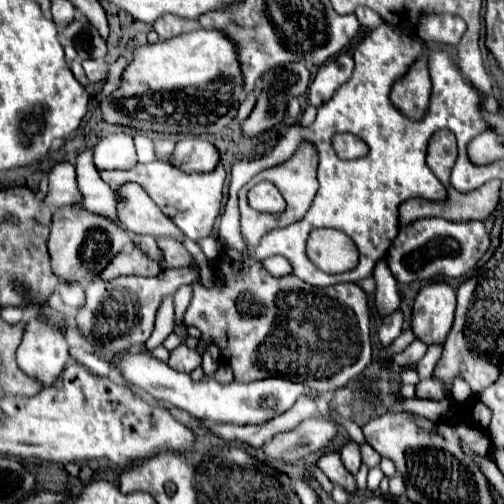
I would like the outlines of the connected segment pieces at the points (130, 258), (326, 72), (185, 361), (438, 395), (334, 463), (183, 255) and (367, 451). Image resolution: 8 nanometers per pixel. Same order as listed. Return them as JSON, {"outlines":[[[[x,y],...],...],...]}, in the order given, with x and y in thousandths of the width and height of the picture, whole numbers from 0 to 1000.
{"outlines":[[[[262,492],[254,500],[230,504],[226,516],[202,540],[202,552],[222,556],[234,548],[310,548],[313,536],[317,524],[290,512],[274,492]]],[[[671,107],[655,115],[647,127],[635,131],[627,155],[619,159],[611,187],[619,210],[639,210],[647,198],[659,194],[663,179],[687,163],[687,155],[698,151],[702,139],[702,115],[694,107]]],[[[357,683],[353,690],[345,690],[337,698],[337,714],[333,714],[337,726],[345,726],[349,734],[361,734],[361,738],[381,738],[389,726],[397,726],[397,702],[381,690],[373,690],[369,683]]],[[[853,746],[845,754],[833,754],[829,758],[829,786],[833,790],[857,790],[857,794],[877,794],[877,790],[889,790],[889,770],[881,770],[881,758]]],[[[655,893],[647,901],[639,901],[631,909],[631,925],[643,933],[643,940],[659,952],[659,956],[671,956],[675,964],[683,964],[690,976],[706,972],[706,956],[702,956],[702,944],[679,925],[679,913],[675,913],[675,901],[667,893]]],[[[313,472],[313,488],[325,500],[325,528],[329,532],[373,528],[381,516],[381,508],[369,500],[369,492],[341,472]]],[[[714,881],[714,897],[718,897],[718,913],[738,929],[738,925],[750,925],[754,917],[754,905],[742,889],[734,889],[730,881]]]]}

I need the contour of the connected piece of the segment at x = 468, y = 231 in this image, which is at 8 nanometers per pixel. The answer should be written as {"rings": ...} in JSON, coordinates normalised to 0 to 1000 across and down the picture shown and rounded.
{"rings":[[[833,433],[802,452],[794,452],[782,472],[766,516],[790,560],[857,556],[857,552],[913,552],[933,540],[956,504],[968,496],[972,472],[952,437],[933,440],[893,440],[881,433]]]}

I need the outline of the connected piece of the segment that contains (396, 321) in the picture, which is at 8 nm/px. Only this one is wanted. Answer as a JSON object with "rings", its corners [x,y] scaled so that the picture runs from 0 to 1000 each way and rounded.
{"rings":[[[786,615],[782,623],[766,627],[762,643],[754,647],[754,679],[758,683],[778,683],[782,671],[790,671],[794,659],[798,659],[798,639],[802,639],[798,615]]]}

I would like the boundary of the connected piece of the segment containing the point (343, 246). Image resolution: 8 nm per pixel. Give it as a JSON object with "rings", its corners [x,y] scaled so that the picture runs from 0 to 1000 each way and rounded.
{"rings":[[[663,452],[619,456],[607,480],[607,508],[635,536],[679,540],[710,524],[710,496],[702,492],[702,480]]]}

